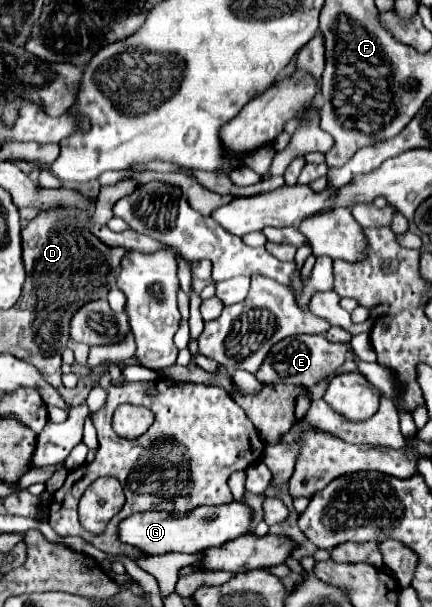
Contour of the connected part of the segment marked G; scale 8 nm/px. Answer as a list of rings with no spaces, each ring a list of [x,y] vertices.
[[[230,502],[222,506],[200,506],[186,514],[168,514],[164,510],[138,512],[120,522],[118,540],[126,546],[140,550],[146,556],[168,554],[168,552],[200,554],[204,548],[220,546],[232,538],[246,534],[250,520],[252,520],[252,510],[242,502]]]

